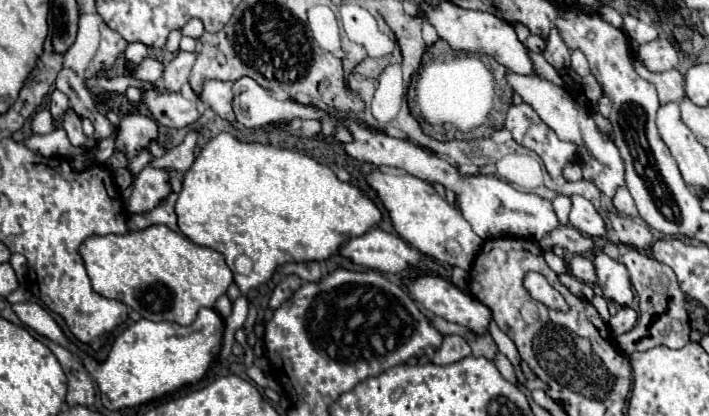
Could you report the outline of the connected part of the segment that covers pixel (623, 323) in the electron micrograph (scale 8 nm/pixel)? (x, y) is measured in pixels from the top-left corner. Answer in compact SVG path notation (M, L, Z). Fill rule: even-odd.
M628 306L620 308L620 310L610 318L610 322L608 322L612 336L620 336L620 334L632 330L634 324L636 324L636 316L638 316L638 314L636 314L632 308L628 308Z

